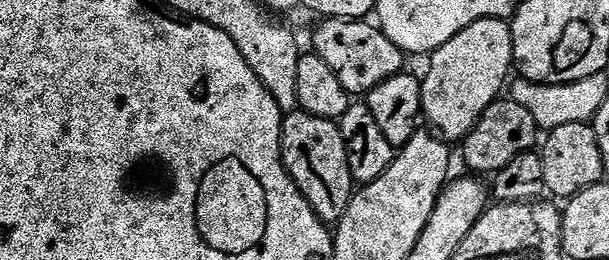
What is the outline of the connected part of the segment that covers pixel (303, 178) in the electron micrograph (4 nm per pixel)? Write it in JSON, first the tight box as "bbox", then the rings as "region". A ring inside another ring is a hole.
{"bbox":[279,108,357,224],"region":[[[296,108],[283,119],[279,146],[283,149],[283,166],[287,175],[297,184],[301,196],[305,196],[316,216],[325,224],[338,224],[357,189],[338,121],[313,116]]]}

